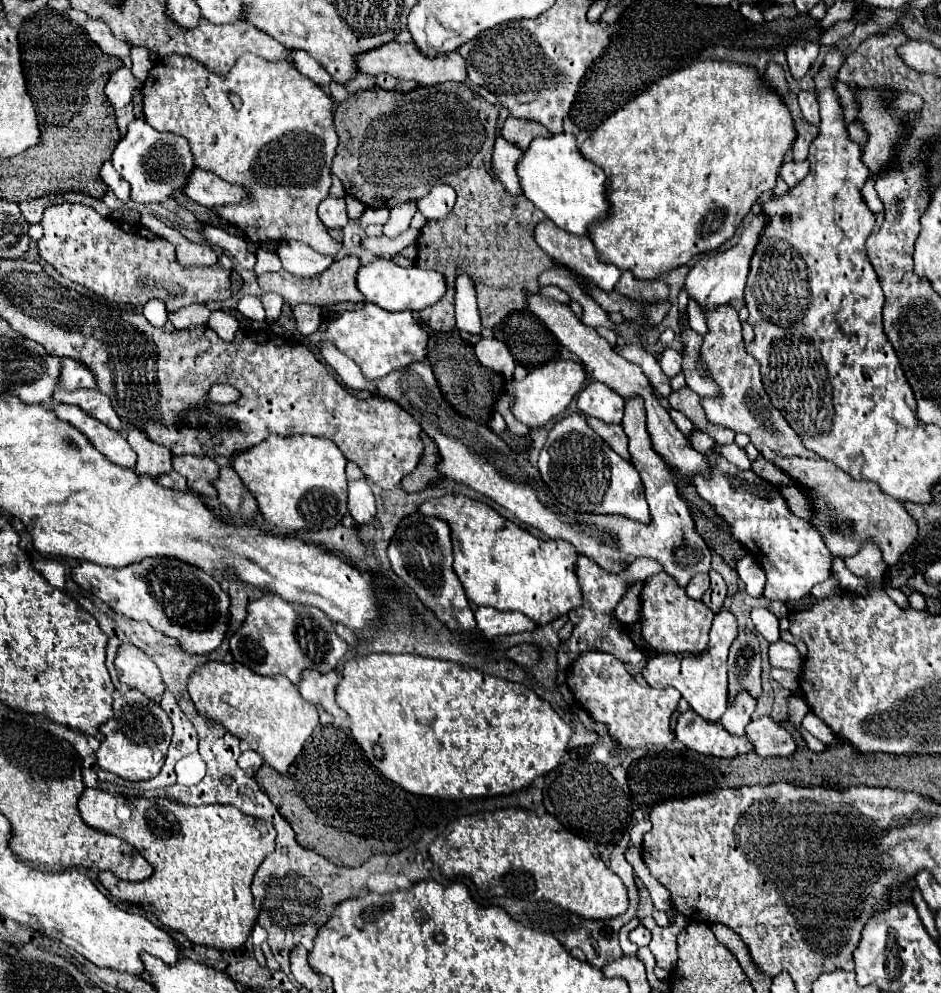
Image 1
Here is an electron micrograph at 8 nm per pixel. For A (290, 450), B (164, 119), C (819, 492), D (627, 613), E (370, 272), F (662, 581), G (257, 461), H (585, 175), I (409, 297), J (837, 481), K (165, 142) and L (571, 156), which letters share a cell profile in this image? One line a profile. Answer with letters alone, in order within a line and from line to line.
A G
B
C J
D
E I
F
H L
K

